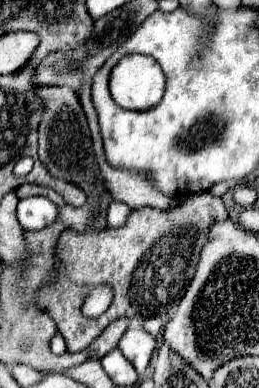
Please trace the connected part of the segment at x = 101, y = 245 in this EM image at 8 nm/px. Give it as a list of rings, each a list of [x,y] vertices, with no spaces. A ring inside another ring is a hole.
[[[200,192],[200,194],[190,196],[184,204],[180,204],[174,210],[156,210],[156,208],[132,210],[126,224],[120,228],[106,228],[106,230],[100,230],[98,234],[70,234],[70,230],[66,230],[66,234],[62,234],[62,246],[58,246],[58,250],[62,250],[62,268],[64,270],[58,270],[58,274],[62,274],[62,282],[58,282],[58,286],[42,286],[42,290],[38,290],[38,294],[34,294],[34,302],[38,302],[38,306],[42,306],[42,310],[46,310],[46,314],[50,314],[50,318],[54,318],[58,332],[66,340],[68,352],[80,352],[96,336],[100,336],[100,332],[114,318],[120,318],[120,316],[134,318],[134,316],[142,316],[142,314],[144,314],[144,318],[148,318],[148,316],[154,316],[162,306],[178,302],[194,276],[198,254],[206,242],[210,226],[216,220],[224,220],[224,218],[228,218],[228,212],[224,208],[222,198],[212,196],[210,192]],[[96,284],[112,286],[114,300],[100,318],[90,320],[90,318],[82,316],[80,306],[82,306],[82,300]]]

